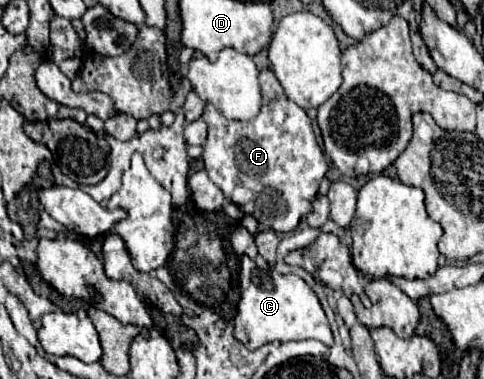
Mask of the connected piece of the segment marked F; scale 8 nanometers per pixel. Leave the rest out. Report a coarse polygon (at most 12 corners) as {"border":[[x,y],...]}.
{"border":[[271,69],[261,113],[207,103],[203,163],[239,209],[289,233],[329,165]]}

